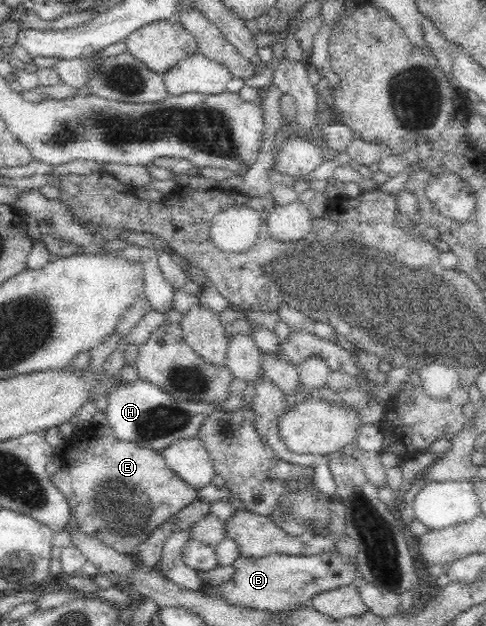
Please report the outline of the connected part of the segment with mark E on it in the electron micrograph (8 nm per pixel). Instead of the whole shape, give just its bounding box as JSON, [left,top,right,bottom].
[49,426,197,555]

